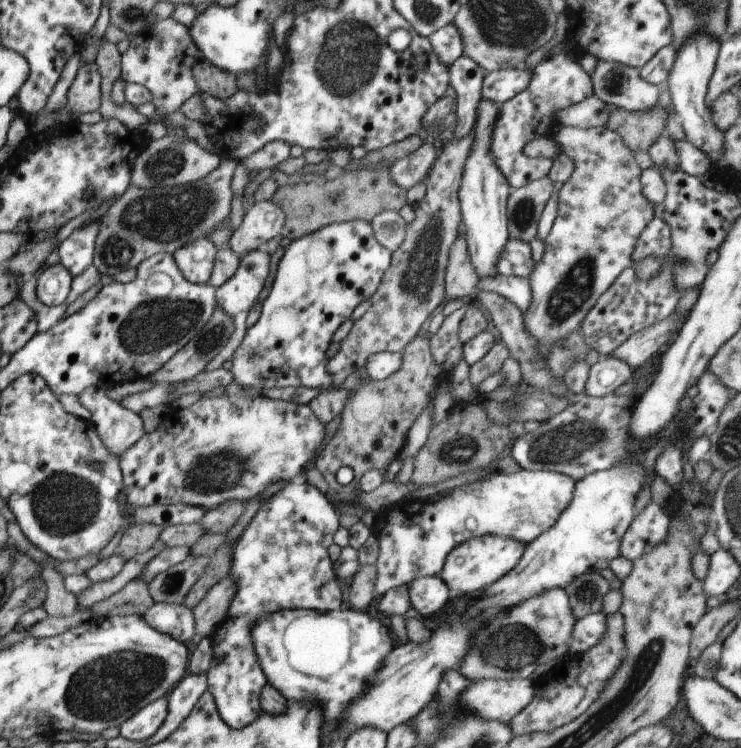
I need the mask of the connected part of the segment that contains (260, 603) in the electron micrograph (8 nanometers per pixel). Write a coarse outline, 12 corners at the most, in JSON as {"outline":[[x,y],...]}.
{"outline":[[306,481],[235,544],[208,691],[229,728],[263,714],[265,615],[342,606],[340,512]]}

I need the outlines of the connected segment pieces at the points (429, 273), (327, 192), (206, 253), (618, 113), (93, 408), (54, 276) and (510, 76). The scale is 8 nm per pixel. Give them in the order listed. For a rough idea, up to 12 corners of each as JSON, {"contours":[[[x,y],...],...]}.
{"contours":[[[473,128],[448,142],[371,304],[327,365],[341,385],[446,303]],[[389,168],[280,186],[270,200],[294,241],[333,223],[399,211]],[[210,237],[173,256],[188,281],[212,277],[217,250]],[[611,108],[605,128],[635,154],[662,135],[667,111]],[[88,387],[79,400],[108,451],[120,456],[146,433],[139,414]],[[59,262],[38,278],[36,295],[64,305],[72,276]],[[524,67],[486,72],[481,99],[502,104],[529,84]]]}

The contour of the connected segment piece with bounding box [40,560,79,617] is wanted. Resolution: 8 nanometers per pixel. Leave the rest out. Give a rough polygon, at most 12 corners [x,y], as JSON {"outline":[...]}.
{"outline":[[48,560],[41,578],[47,585],[43,608],[49,616],[78,611],[77,596],[64,586],[56,564]]}

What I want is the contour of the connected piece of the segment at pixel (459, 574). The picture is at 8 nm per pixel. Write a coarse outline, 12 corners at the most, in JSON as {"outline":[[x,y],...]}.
{"outline":[[499,535],[454,548],[439,578],[479,595],[516,567],[526,546]]}

